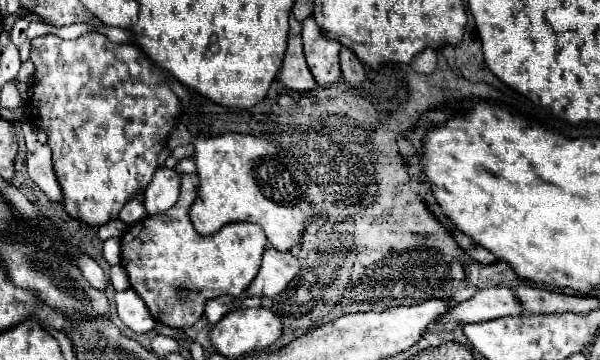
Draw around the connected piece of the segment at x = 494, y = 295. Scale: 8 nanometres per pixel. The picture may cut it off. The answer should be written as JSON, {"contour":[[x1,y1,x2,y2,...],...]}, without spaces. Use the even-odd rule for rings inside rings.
{"contour":[[485,287,477,291,467,301,459,303,457,307,449,309,437,325,445,325,447,321,453,323,479,323,487,319,499,319,507,315,521,315,523,309,513,293,513,289,507,287]]}

